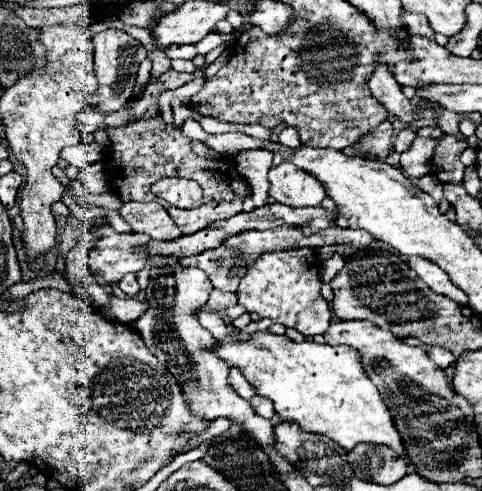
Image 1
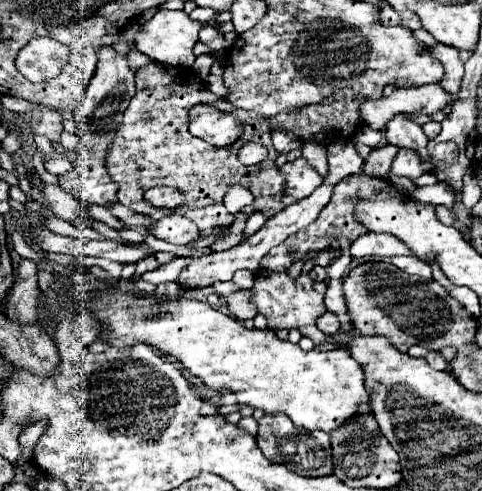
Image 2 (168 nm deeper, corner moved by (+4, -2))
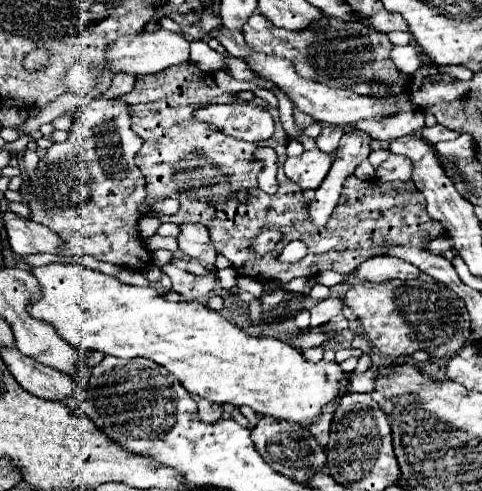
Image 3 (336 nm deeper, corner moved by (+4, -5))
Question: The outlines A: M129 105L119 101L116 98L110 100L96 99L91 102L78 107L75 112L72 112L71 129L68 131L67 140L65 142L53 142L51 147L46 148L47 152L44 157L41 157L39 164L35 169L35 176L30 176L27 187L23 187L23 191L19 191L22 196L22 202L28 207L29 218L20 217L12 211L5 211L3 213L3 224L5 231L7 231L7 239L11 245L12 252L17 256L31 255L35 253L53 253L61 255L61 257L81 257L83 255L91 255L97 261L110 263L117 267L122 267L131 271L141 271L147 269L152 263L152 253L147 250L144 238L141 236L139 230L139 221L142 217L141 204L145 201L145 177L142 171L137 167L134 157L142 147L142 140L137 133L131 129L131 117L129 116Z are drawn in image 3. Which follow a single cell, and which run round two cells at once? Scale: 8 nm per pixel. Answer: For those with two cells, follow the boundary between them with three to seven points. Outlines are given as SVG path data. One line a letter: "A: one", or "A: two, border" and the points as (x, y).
A: two, border (27, 218), (44, 224), (58, 236), (61, 244), (57, 253)

